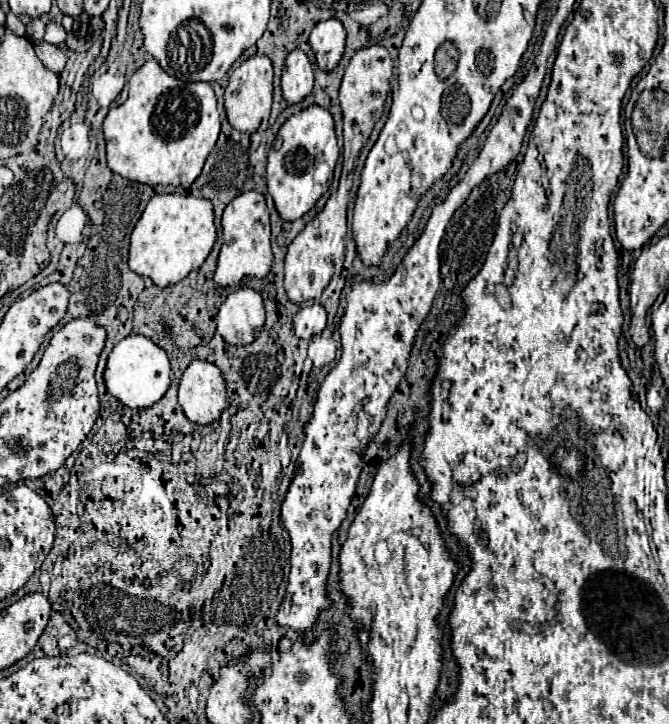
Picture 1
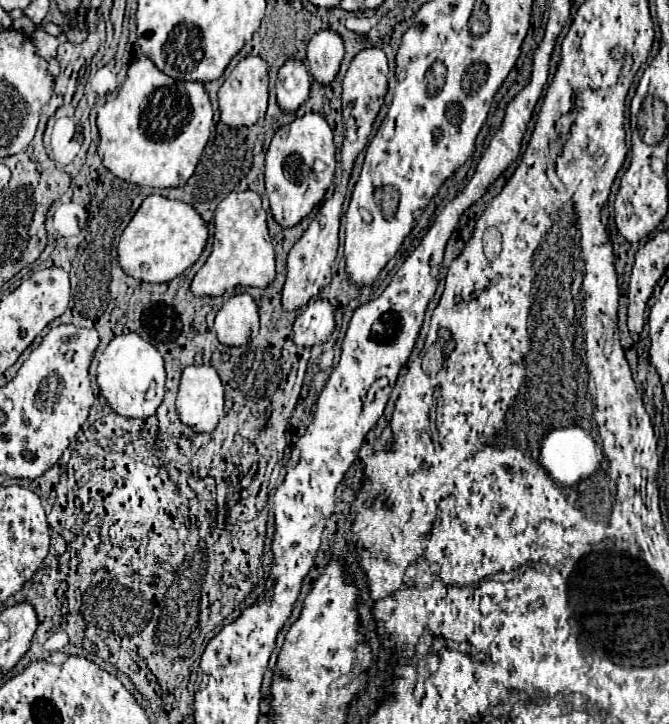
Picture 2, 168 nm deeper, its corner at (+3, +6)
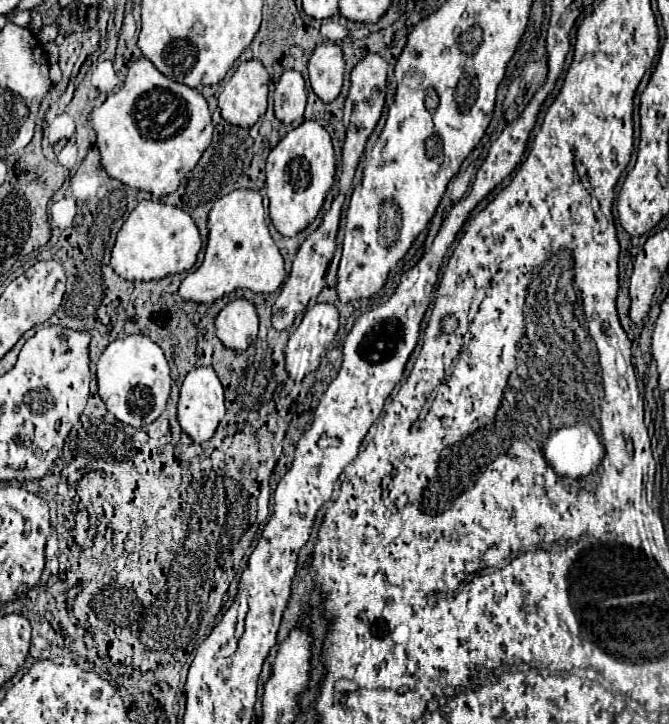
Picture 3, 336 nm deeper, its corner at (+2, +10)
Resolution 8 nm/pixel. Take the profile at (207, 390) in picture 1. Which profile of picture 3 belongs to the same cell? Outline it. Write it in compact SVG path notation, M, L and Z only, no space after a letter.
M197 367L187 373L181 385L181 395L177 403L177 415L181 429L195 441L203 443L213 437L219 421L225 417L225 397L223 397L223 385L213 371L213 367Z

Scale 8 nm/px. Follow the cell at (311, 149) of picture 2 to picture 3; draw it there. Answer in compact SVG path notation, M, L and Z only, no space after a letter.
M303 121L271 149L265 171L271 223L281 235L293 237L317 217L327 197L327 191L335 181L335 155L331 135L325 131L321 123Z

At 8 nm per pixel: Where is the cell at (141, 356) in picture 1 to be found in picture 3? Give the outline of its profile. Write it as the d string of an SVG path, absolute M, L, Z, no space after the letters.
M129 335L115 339L97 361L99 395L105 401L109 413L119 421L141 427L153 423L165 409L171 393L169 365L161 347L145 335Z

